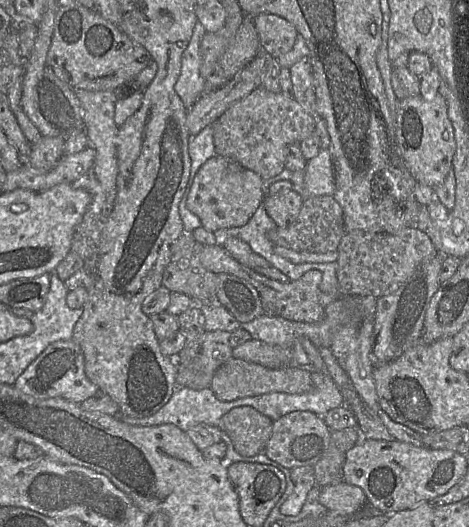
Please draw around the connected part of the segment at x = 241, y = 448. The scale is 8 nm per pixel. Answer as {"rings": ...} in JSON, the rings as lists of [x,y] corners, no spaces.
{"rings":[[[239,406],[221,417],[218,428],[228,435],[237,453],[251,457],[264,452],[273,421],[251,406]]]}

